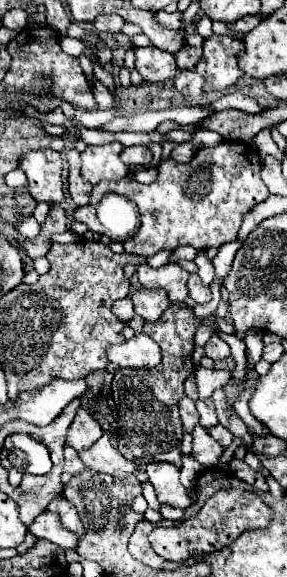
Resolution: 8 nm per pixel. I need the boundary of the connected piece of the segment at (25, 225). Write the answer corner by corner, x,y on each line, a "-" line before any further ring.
32,215
18,217
16,228
24,237
28,237
28,239
34,239
34,237
37,237
41,231
40,224
34,217
32,217

